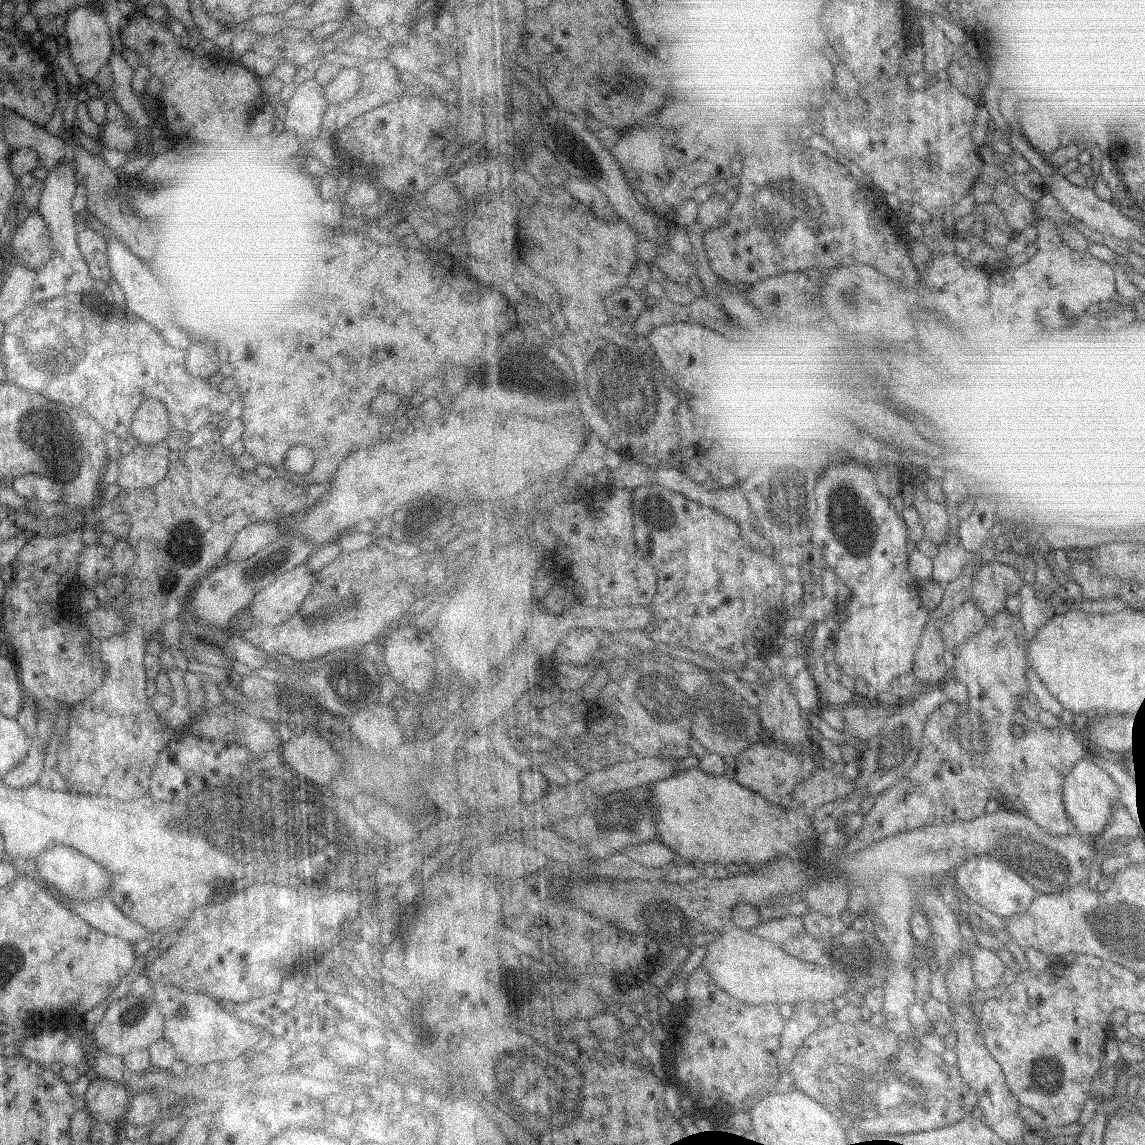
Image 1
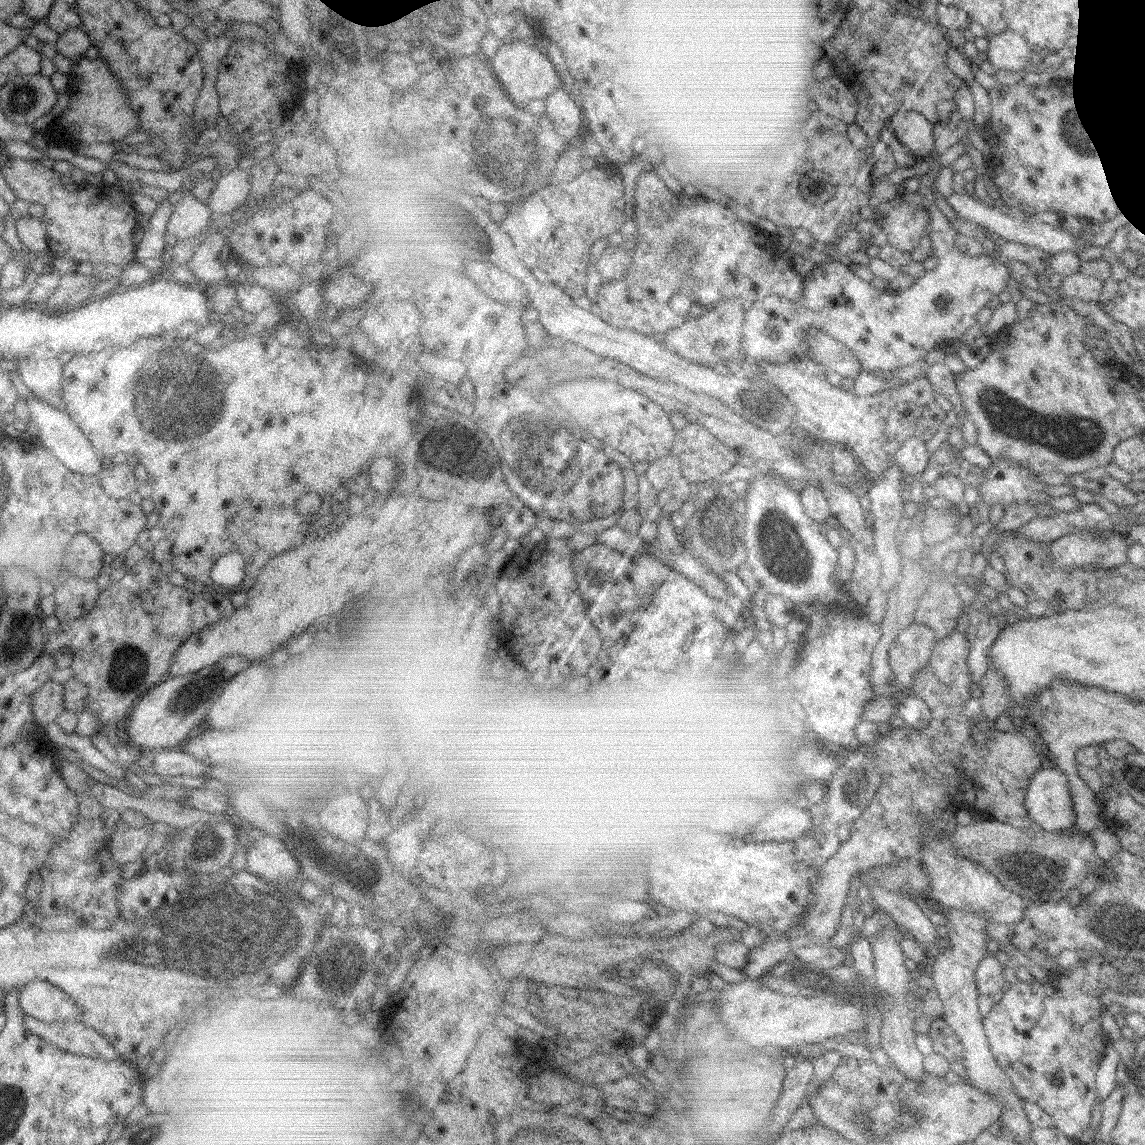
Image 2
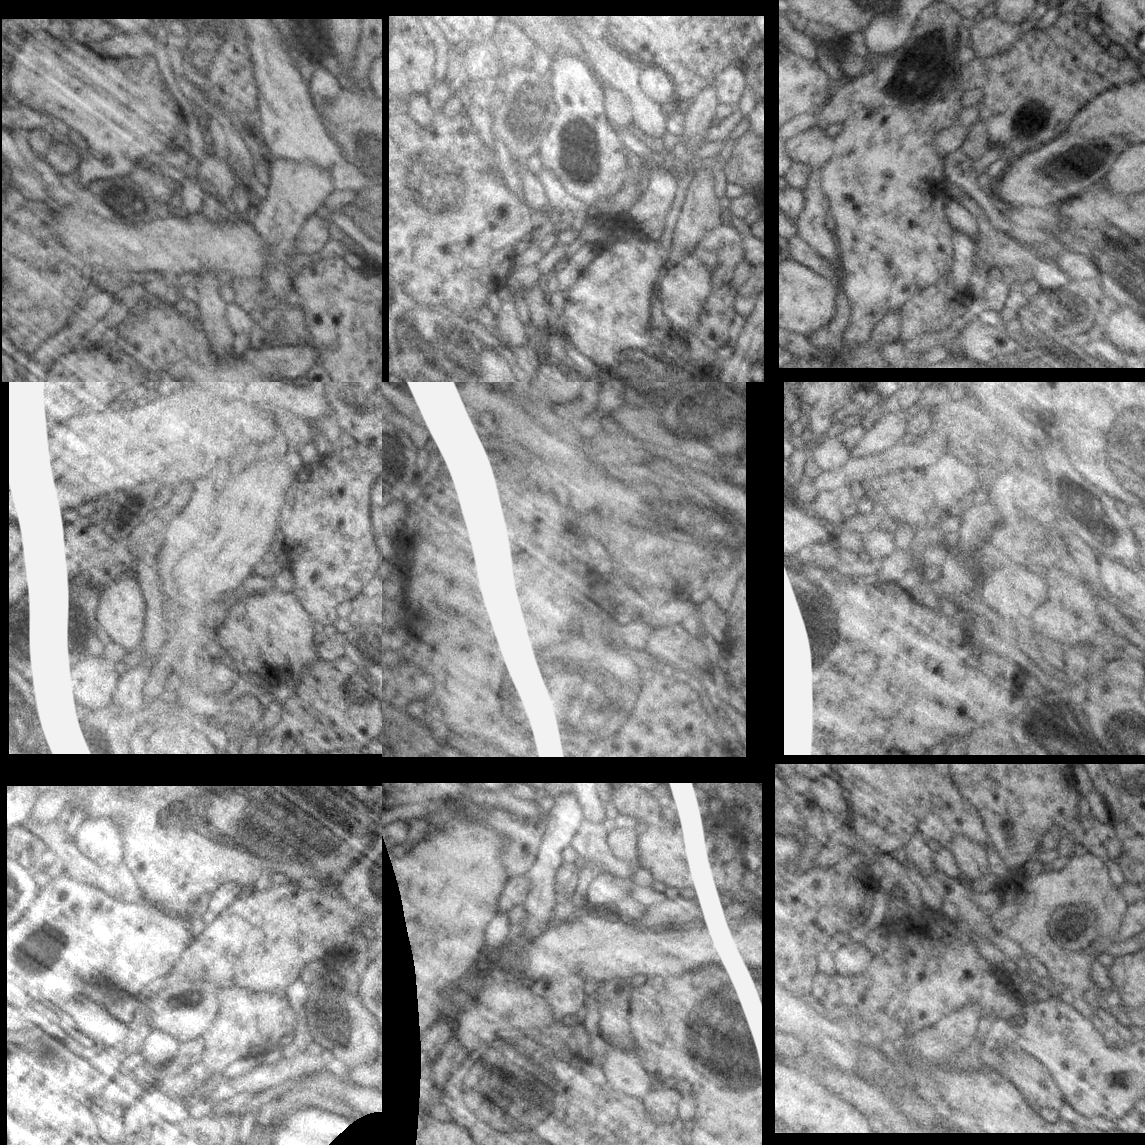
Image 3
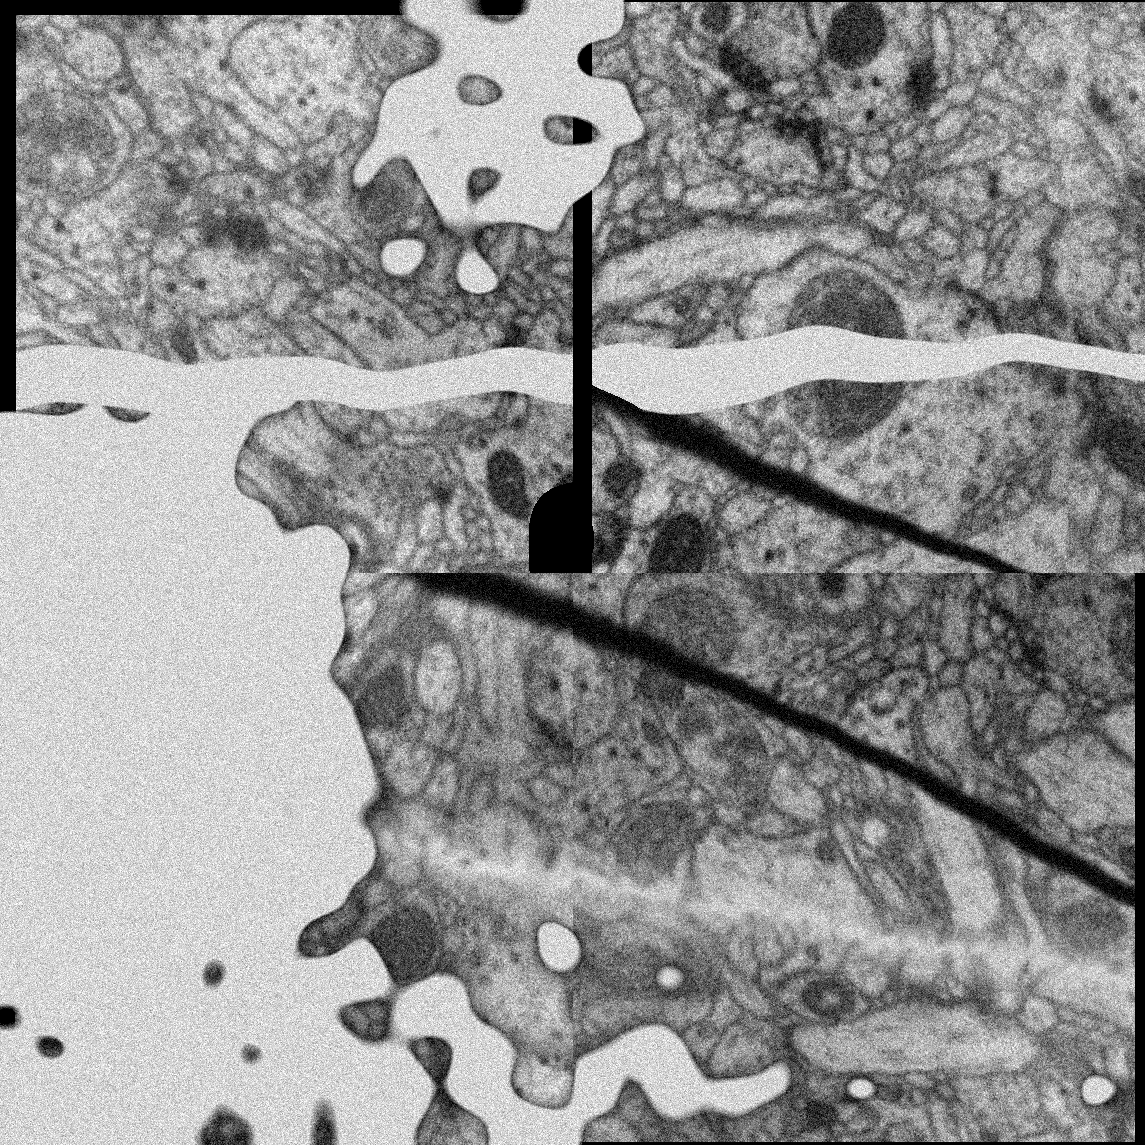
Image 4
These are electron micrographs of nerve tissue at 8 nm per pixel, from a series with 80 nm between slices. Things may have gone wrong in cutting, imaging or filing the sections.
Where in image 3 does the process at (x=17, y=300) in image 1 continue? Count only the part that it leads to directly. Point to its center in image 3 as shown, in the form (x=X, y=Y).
(x=474, y=1032)

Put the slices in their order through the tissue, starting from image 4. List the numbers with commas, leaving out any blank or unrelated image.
4, 3, 2, 1

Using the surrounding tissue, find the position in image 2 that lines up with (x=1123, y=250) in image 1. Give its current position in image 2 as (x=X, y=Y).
(x=1014, y=249)

